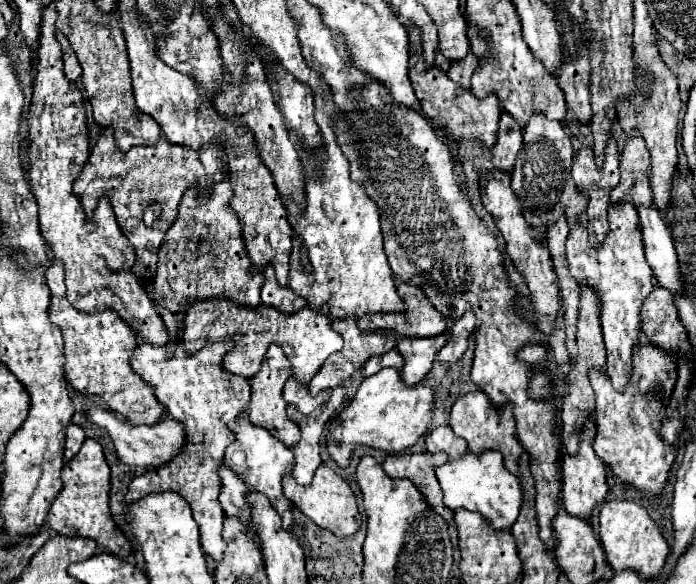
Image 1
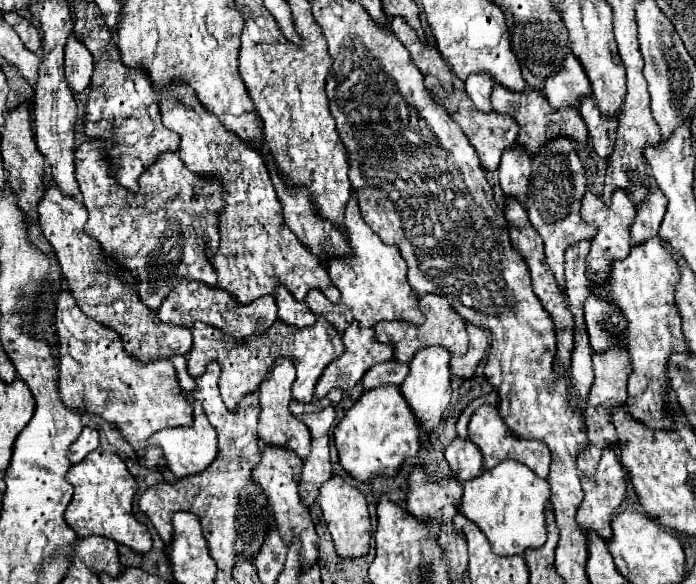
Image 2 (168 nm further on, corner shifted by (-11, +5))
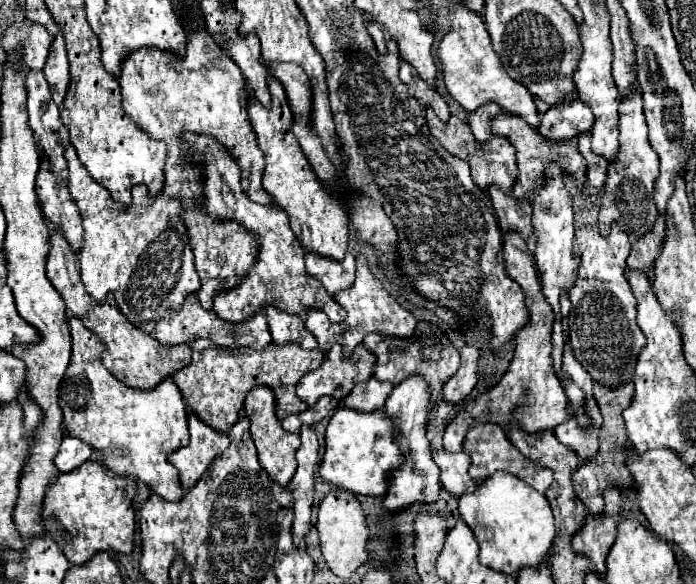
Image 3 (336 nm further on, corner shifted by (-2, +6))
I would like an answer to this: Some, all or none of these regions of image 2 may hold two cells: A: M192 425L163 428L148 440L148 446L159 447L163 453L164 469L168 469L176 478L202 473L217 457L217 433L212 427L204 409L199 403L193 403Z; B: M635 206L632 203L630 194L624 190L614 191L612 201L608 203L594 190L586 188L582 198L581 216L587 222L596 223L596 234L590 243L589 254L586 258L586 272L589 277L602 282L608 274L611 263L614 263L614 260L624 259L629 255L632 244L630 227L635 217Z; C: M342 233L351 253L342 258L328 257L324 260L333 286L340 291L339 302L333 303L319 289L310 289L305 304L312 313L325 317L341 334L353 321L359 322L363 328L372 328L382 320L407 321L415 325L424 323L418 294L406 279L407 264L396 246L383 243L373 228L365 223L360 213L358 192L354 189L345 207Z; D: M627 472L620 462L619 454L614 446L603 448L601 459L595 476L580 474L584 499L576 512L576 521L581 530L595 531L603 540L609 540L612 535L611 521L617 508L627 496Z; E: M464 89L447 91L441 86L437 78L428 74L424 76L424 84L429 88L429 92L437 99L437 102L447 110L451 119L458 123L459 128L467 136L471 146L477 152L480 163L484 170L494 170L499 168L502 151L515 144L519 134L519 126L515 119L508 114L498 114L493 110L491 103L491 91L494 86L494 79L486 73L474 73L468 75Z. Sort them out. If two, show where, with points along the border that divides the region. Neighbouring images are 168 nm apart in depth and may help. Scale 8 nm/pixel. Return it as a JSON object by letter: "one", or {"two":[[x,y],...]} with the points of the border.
{"A":"one","B":"one","C":"one","D":"one","E":{"two":[[465,89],[466,94],[478,110],[492,110]]}}

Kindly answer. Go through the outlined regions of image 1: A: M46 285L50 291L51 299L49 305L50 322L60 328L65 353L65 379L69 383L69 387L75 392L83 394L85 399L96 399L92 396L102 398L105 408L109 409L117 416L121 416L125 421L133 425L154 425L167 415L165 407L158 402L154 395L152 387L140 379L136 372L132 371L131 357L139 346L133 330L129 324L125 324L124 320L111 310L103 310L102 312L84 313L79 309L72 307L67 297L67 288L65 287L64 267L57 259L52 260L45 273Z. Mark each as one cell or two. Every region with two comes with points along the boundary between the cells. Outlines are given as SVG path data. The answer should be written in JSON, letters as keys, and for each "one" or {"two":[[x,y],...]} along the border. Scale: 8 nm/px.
{"A":"one"}

